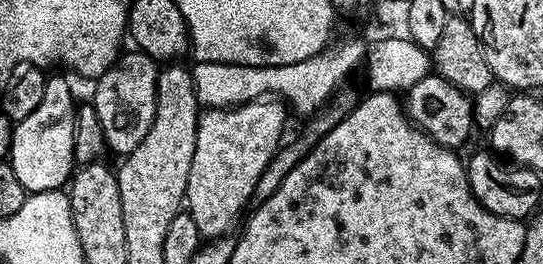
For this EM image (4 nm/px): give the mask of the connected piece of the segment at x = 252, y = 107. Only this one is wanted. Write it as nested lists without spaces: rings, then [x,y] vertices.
[[[276,99],[248,101],[243,105],[234,105],[231,108],[205,108],[203,112],[201,112],[200,118],[198,119],[198,139],[194,143],[194,163],[190,163],[190,179],[188,180],[188,195],[186,198],[186,212],[194,219],[194,224],[198,227],[201,238],[215,239],[233,232],[231,230],[232,224],[239,219],[240,212],[242,212],[244,208],[246,208],[245,210],[249,208],[248,200],[250,202],[253,200],[256,184],[262,179],[262,171],[266,171],[266,167],[272,161],[272,156],[275,155],[277,149],[281,148],[282,140],[280,141],[280,136],[283,135],[284,124],[288,121],[287,112],[289,113],[289,110]]]

